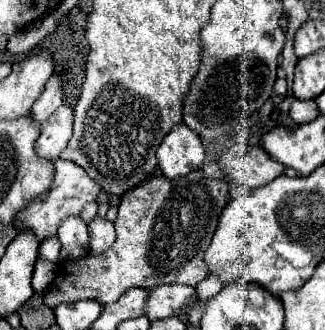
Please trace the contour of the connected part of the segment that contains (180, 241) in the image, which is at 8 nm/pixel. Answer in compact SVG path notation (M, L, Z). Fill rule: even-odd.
M193 170L187 176L169 180L161 174L151 176L137 188L125 192L121 196L119 204L119 214L115 220L115 230L117 230L117 240L105 254L83 254L77 260L69 260L63 264L63 280L61 284L51 284L49 290L45 292L45 304L49 308L57 308L59 304L67 302L79 302L79 300L99 300L101 304L113 304L119 300L121 294L125 294L129 288L143 288L143 290L153 290L161 284L187 284L187 286L197 286L201 280L209 278L209 268L205 266L203 254L205 248L209 246L215 226L217 226L217 216L221 214L221 208L225 208L229 200L229 184L225 180L207 180L201 176L201 170Z

